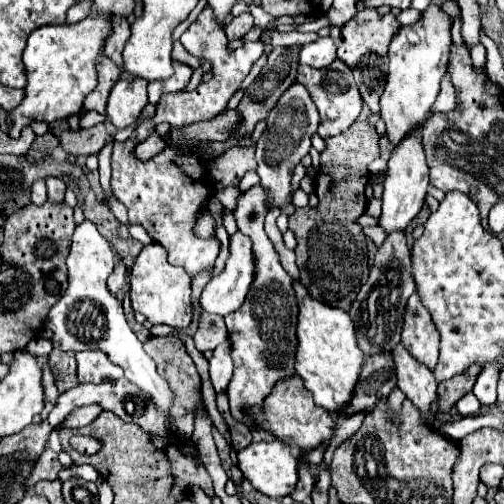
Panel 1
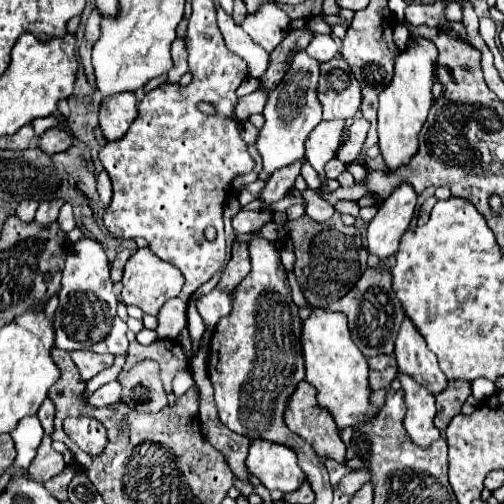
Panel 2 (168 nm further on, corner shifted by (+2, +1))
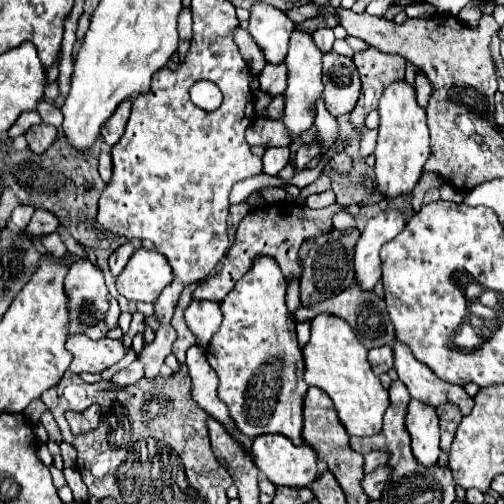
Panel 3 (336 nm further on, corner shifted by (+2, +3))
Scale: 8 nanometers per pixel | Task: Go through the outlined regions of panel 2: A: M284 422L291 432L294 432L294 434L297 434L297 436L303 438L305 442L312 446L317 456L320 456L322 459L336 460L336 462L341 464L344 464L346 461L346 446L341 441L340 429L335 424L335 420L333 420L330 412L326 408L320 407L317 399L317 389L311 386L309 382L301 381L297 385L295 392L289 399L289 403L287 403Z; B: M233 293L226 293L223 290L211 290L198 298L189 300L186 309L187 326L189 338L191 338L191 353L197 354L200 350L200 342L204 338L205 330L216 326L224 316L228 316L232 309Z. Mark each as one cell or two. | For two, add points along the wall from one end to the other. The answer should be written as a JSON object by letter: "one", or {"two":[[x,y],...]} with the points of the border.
{"A":"one","B":{"two":[[197,300],[194,304],[196,311],[207,328]]}}

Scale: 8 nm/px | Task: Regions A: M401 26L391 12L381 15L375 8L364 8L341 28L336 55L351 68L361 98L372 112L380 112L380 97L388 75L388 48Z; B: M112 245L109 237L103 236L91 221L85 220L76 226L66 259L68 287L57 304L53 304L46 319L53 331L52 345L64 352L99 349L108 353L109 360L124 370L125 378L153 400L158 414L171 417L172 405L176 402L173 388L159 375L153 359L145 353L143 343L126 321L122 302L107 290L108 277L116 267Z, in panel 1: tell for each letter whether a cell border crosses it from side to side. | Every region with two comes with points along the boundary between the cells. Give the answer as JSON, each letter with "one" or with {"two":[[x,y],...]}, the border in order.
{"A":"one","B":"one"}

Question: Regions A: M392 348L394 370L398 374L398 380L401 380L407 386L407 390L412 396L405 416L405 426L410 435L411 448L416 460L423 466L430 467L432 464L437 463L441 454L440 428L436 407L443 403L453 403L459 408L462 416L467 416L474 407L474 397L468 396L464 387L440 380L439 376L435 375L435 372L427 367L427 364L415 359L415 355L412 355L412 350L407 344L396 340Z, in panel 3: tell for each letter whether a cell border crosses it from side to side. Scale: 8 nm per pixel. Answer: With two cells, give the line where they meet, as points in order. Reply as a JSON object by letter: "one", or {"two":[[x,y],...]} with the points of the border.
{"A":{"two":[[412,399],[417,399],[420,402],[435,407]]}}

